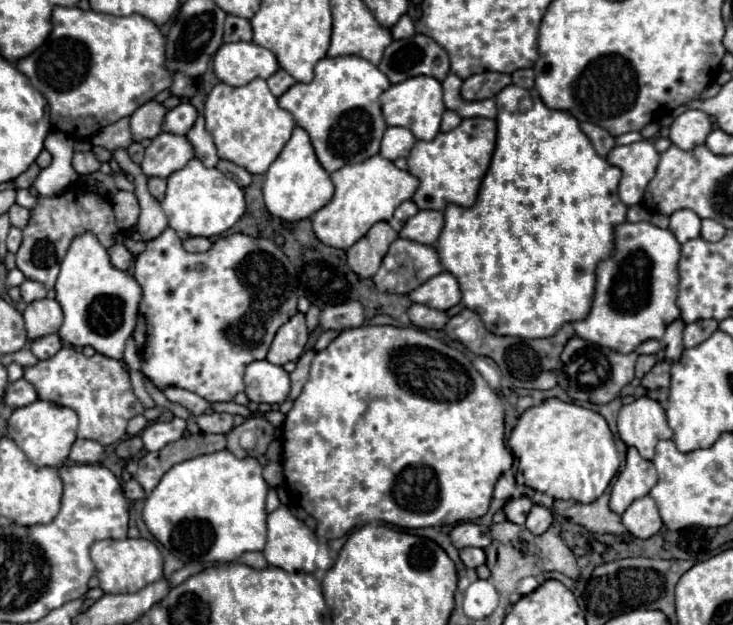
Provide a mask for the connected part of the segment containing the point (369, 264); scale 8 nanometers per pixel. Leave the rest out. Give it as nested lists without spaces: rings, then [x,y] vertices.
[[[375,223],[365,237],[361,237],[353,247],[347,249],[347,265],[363,279],[373,277],[381,265],[383,255],[397,237],[399,233],[393,231],[389,223]]]

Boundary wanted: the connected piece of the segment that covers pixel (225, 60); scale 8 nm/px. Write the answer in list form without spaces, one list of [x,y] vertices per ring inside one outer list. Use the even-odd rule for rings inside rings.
[[[223,43],[213,59],[215,75],[233,87],[247,85],[261,77],[267,79],[279,69],[275,55],[255,43]]]

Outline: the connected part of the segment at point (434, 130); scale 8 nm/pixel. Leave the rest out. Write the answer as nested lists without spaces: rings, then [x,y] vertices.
[[[411,77],[399,85],[391,85],[379,97],[379,103],[381,103],[383,117],[385,117],[387,125],[407,127],[415,133],[417,139],[423,139],[423,141],[431,141],[439,133],[445,105],[443,105],[441,83],[435,77]]]

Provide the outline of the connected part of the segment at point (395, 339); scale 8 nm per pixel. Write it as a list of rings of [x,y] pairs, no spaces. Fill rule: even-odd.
[[[363,325],[357,329],[347,329],[337,339],[333,339],[323,351],[315,353],[309,369],[309,381],[305,383],[303,393],[295,399],[293,409],[287,413],[287,419],[283,423],[281,463],[283,463],[287,489],[291,491],[291,497],[311,517],[317,519],[317,537],[325,541],[343,537],[351,529],[371,521],[383,521],[403,529],[419,529],[419,527],[441,527],[441,525],[455,525],[461,521],[479,519],[489,511],[493,487],[499,475],[511,469],[513,465],[513,455],[505,447],[503,415],[505,415],[505,407],[501,399],[487,385],[487,381],[473,367],[473,363],[465,355],[455,353],[455,349],[445,345],[441,339],[429,335],[427,331],[417,327],[393,327],[393,325],[383,325],[383,327]]]

